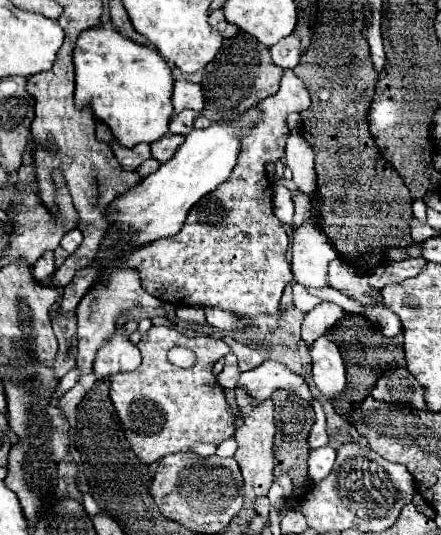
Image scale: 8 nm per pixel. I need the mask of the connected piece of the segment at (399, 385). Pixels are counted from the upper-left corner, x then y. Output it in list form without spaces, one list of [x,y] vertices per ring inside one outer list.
[[[393,368],[387,370],[373,386],[371,396],[383,402],[393,404],[409,404],[411,408],[425,408],[423,388],[417,380],[409,374],[407,368]]]

